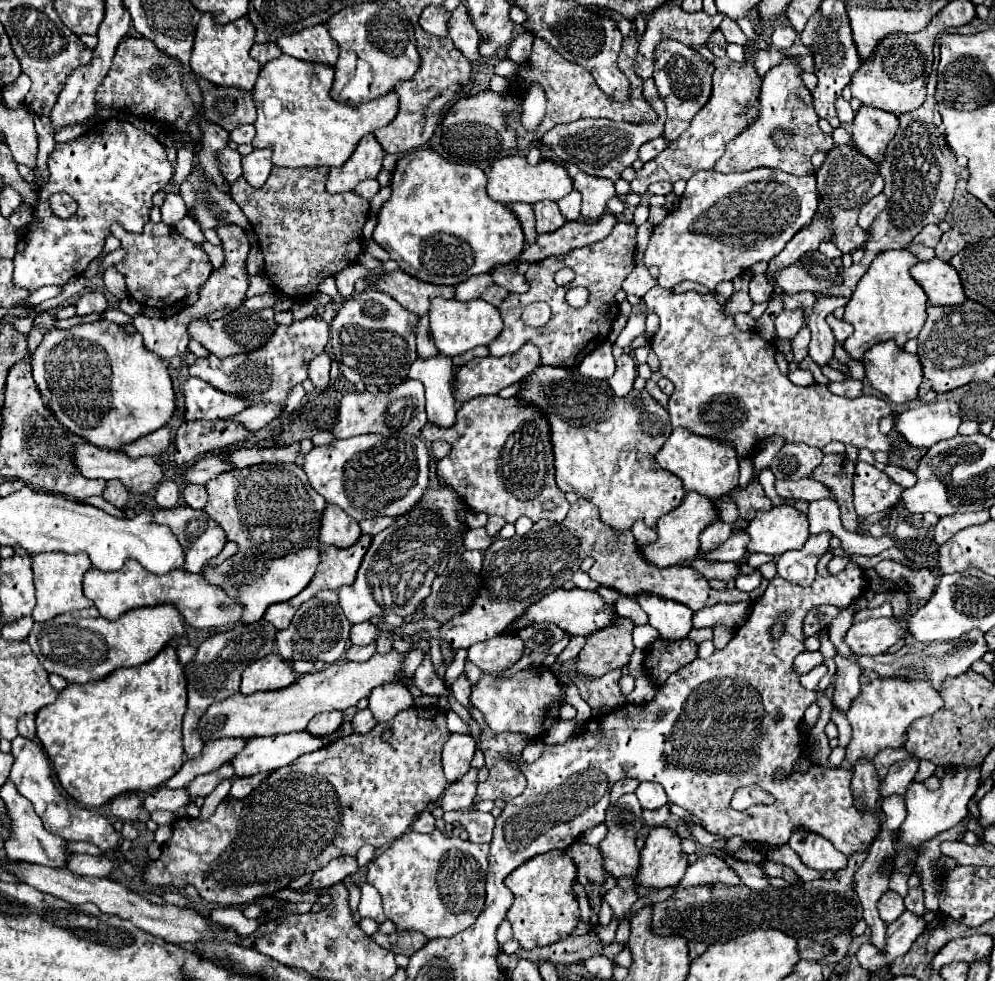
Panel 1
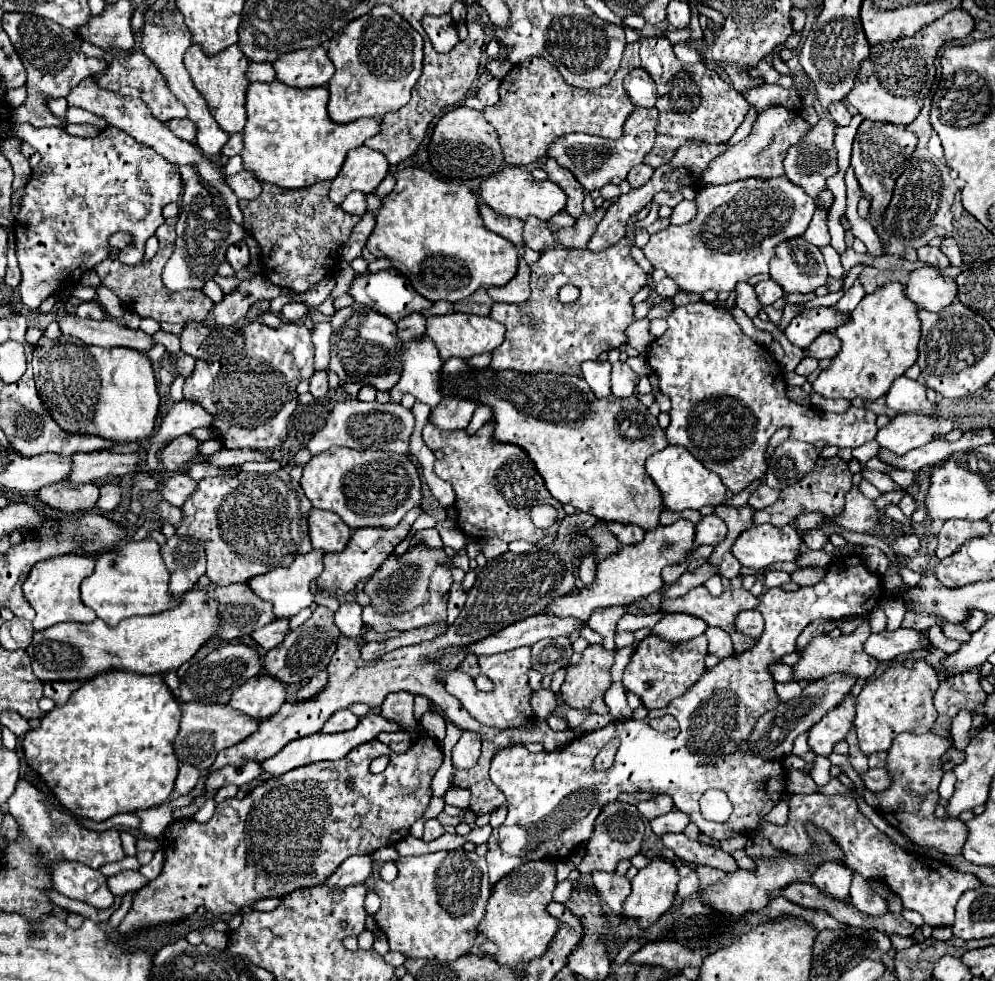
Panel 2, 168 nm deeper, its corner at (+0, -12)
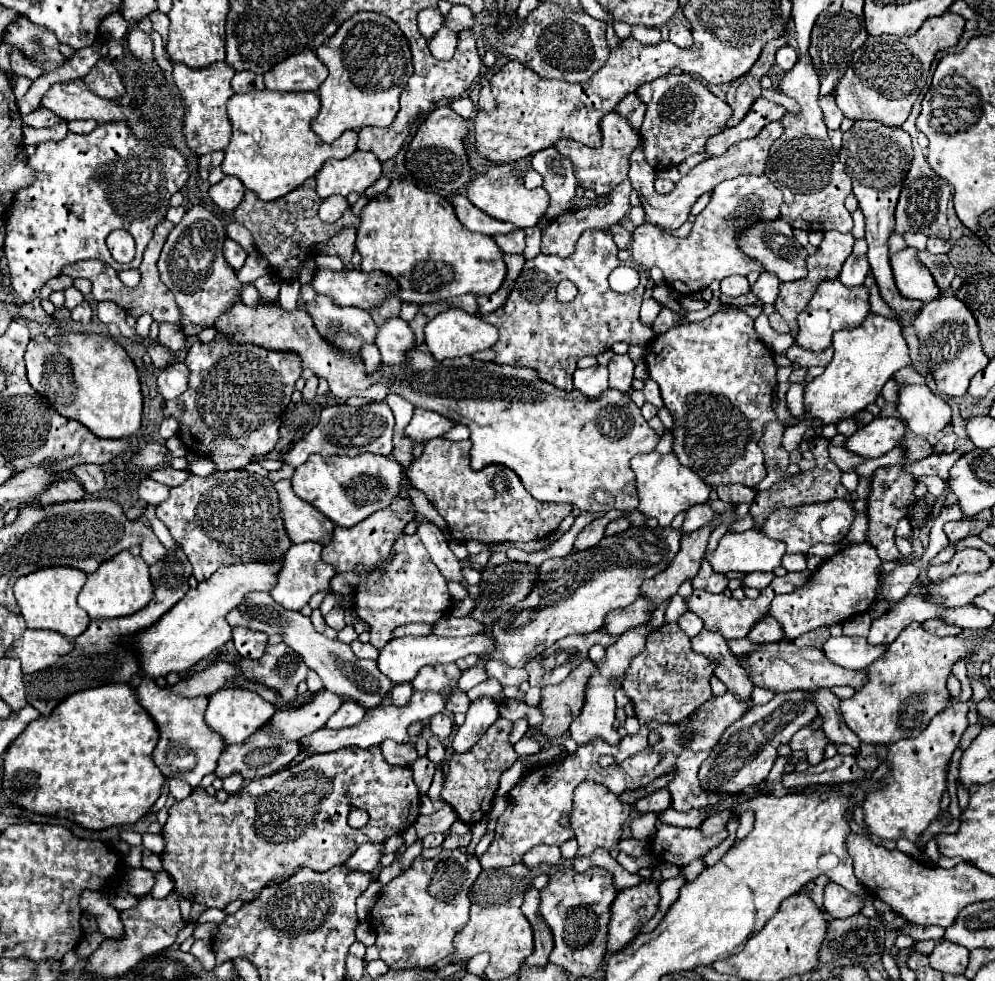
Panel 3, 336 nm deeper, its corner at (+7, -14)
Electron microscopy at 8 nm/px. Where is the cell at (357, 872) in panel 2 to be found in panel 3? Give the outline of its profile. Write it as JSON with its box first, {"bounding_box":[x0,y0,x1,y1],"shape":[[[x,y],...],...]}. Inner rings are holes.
{"bounding_box":[346,844,382,872],"shape":[[[364,844],[360,846],[348,860],[346,860],[346,868],[348,870],[358,870],[358,872],[372,872],[380,858],[382,858],[382,844]]]}

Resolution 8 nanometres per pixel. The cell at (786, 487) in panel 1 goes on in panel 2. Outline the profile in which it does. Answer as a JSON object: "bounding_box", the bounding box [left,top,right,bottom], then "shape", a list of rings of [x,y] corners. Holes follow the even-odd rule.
{"bounding_box":[747,484,779,510],"shape":[[[759,484],[759,488],[749,496],[747,500],[747,506],[755,508],[755,510],[761,510],[761,508],[767,508],[771,506],[775,500],[779,498],[779,490],[773,490],[773,488],[767,488],[767,484]]]}

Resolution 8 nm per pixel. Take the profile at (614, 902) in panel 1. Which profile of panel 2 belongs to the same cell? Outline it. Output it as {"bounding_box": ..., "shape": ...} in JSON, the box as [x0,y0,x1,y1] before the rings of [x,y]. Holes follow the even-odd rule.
{"bounding_box":[591,872,631,916],"shape":[[[591,872],[593,884],[599,890],[603,902],[611,908],[613,914],[621,916],[623,900],[629,896],[631,886],[625,876],[619,876],[617,872]]]}

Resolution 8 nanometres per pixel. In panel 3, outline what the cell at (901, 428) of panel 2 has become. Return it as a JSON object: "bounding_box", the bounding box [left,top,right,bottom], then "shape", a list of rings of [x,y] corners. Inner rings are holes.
{"bounding_box":[846,418,906,458],"shape":[[[874,418],[864,428],[856,430],[848,440],[846,448],[864,456],[878,458],[894,450],[906,436],[906,424],[900,418]]]}

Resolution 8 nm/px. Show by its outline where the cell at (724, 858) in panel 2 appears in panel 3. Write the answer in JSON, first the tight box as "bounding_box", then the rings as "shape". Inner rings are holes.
{"bounding_box":[650,824,726,868],"shape":[[[656,824],[656,834],[650,840],[650,852],[662,862],[670,862],[682,868],[698,858],[704,858],[726,836],[726,830],[710,838],[704,838],[696,828],[674,828]]]}

